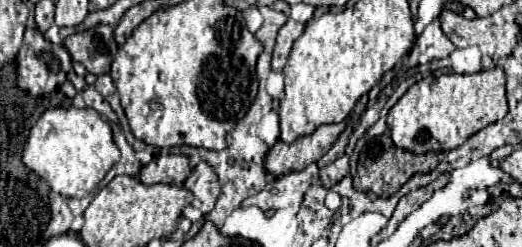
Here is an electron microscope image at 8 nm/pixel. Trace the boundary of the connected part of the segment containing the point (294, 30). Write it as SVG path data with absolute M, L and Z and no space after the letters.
M289 19L281 29L279 29L279 35L277 35L277 43L275 43L275 49L273 49L273 61L271 61L271 69L273 71L281 71L287 63L287 57L289 57L289 51L291 51L291 45L293 41L303 33L305 25L303 23L297 23L293 19Z

